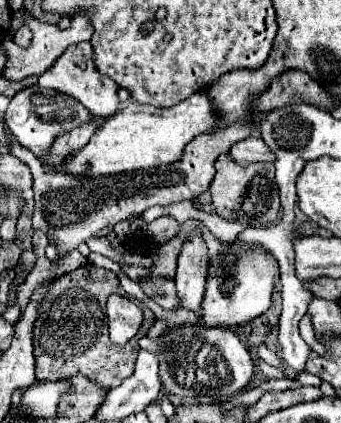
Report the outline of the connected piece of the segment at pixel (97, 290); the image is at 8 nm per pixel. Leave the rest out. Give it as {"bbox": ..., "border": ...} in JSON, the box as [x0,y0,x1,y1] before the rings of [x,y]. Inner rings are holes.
{"bbox":[34,265,154,387],"border":[[[82,265],[72,273],[64,273],[54,279],[48,295],[44,297],[44,303],[40,305],[40,319],[36,321],[34,327],[34,357],[36,357],[36,379],[40,381],[50,381],[50,379],[60,379],[60,377],[72,377],[72,375],[84,375],[96,383],[104,383],[106,387],[118,387],[126,377],[132,375],[136,355],[140,351],[138,339],[146,337],[148,329],[154,323],[154,313],[136,299],[136,305],[144,311],[144,325],[140,335],[136,335],[130,343],[126,345],[114,345],[108,337],[108,323],[106,323],[106,299],[112,293],[124,293],[118,277],[102,267],[96,265]]]}

